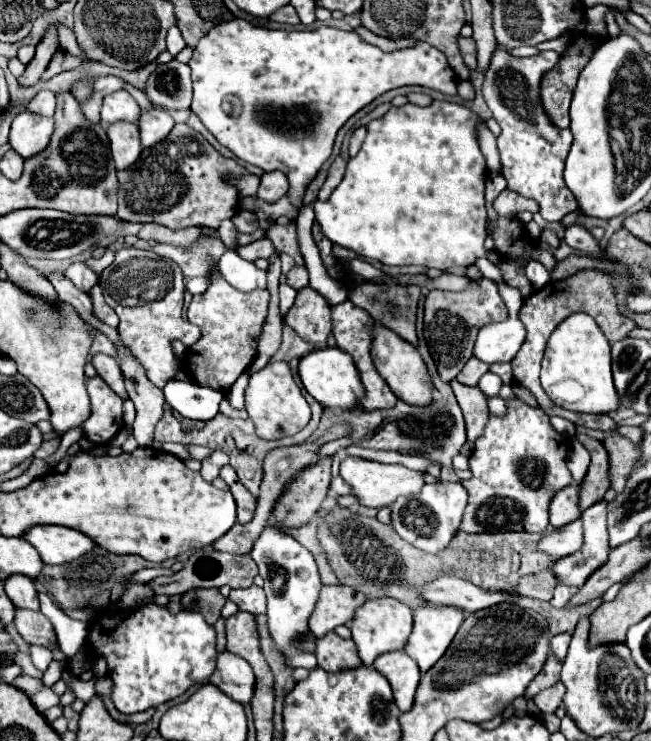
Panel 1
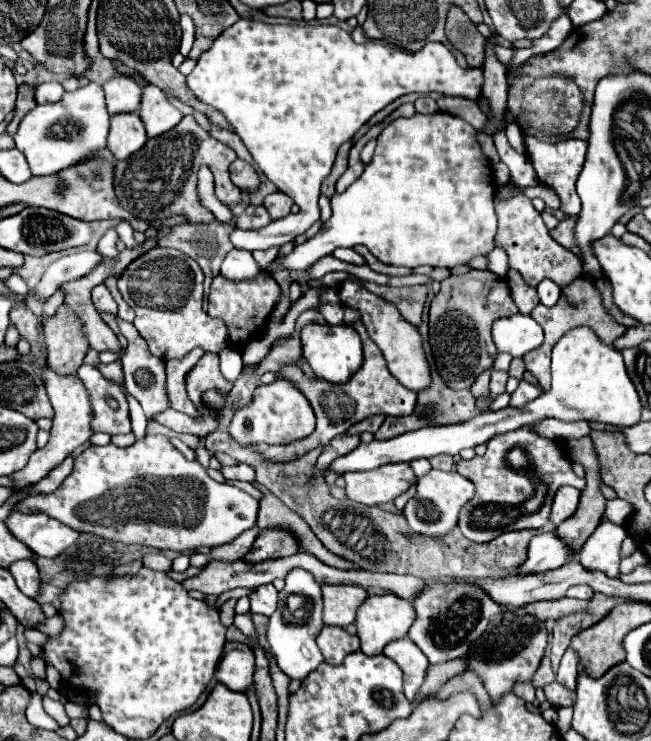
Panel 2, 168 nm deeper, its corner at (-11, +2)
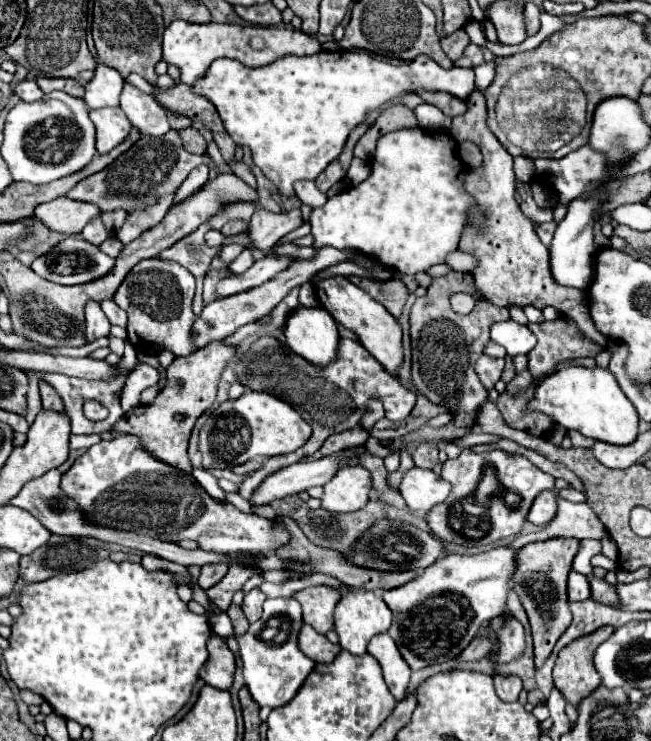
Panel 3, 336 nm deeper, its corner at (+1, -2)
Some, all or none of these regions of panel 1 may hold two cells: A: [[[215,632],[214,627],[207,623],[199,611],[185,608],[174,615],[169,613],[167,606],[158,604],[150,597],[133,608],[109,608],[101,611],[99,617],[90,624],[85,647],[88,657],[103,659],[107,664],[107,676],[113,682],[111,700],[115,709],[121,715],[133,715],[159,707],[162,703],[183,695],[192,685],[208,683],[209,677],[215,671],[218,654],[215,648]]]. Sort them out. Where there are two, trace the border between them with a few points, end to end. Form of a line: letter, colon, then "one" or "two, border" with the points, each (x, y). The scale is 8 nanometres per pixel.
A: one

